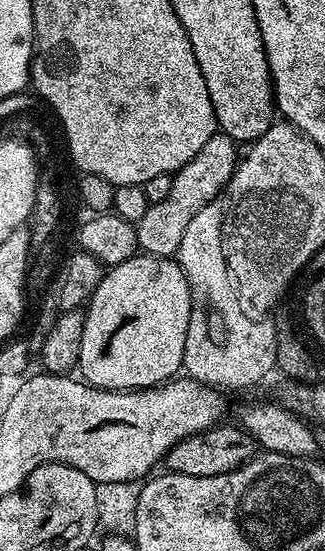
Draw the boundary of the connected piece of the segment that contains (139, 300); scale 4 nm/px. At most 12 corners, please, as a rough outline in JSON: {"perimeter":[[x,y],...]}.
{"perimeter":[[177,260],[107,268],[84,309],[87,385],[177,378],[190,284]]}

